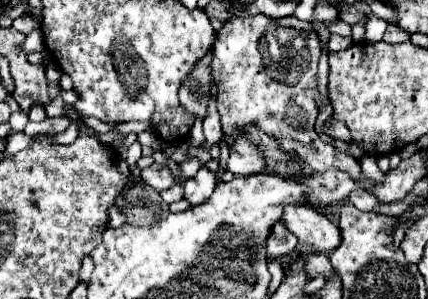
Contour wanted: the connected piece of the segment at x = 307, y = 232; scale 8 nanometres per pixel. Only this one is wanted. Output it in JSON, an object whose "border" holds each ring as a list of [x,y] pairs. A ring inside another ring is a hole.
{"border":[[[286,206],[282,220],[300,242],[314,246],[316,252],[330,254],[340,244],[340,232],[334,232],[340,228],[312,206]]]}

